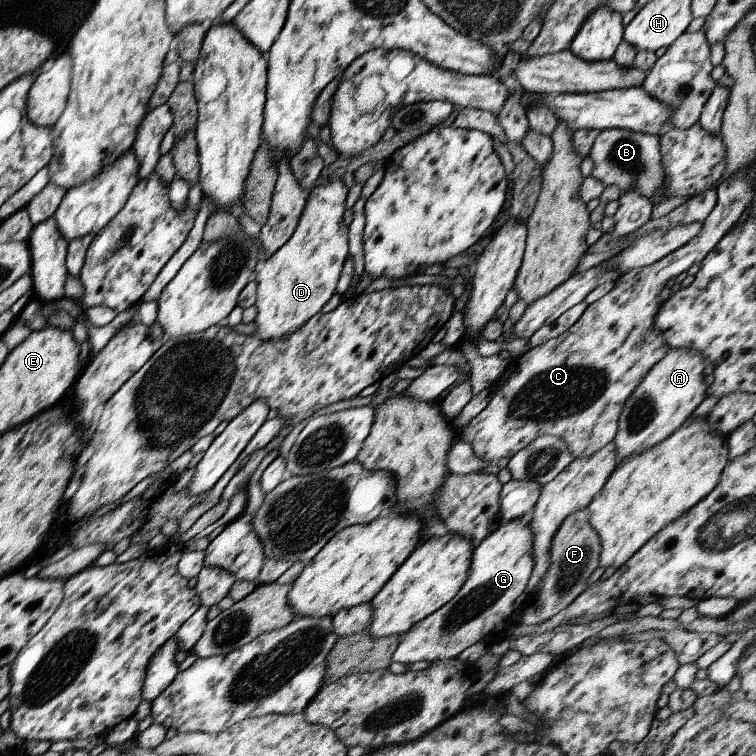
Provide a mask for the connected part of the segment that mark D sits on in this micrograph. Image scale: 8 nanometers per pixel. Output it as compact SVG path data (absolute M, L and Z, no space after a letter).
M343 177L331 179L323 184L316 185L309 192L304 210L300 215L296 230L290 240L279 248L263 267L256 272L257 299L254 306L257 308L257 317L254 321L258 325L256 335L264 340L283 339L297 331L307 320L316 313L337 292L337 284L342 267L348 256L348 227L343 224L343 214L346 212L346 197L349 188L344 185Z

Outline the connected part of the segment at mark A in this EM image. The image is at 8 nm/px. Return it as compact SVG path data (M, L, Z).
M688 347L672 348L652 367L640 381L636 390L626 399L621 415L615 447L618 463L632 453L642 452L666 440L675 430L693 416L698 405L707 397L703 354Z

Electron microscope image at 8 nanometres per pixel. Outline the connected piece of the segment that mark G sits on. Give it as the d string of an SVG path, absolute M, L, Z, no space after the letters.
M510 519L508 522L498 523L494 531L484 540L481 540L474 549L468 578L460 587L456 596L453 596L450 602L447 602L442 608L439 608L424 620L417 622L402 636L398 648L391 656L391 662L398 662L398 664L403 662L408 665L412 664L412 662L422 662L422 660L429 663L444 659L455 661L457 656L464 652L468 646L480 642L486 634L501 630L504 621L515 612L514 602L516 602L516 598L527 590L534 563L531 526L528 523L522 524L520 519Z

